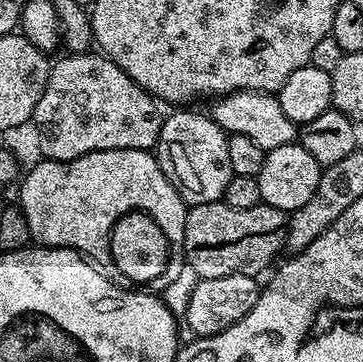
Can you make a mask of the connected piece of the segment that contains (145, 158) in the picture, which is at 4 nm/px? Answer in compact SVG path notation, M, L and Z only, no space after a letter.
M105 149L104 151L94 151L93 153L85 153L85 157L77 157L73 161L57 161L56 159L43 159L39 164L32 169L31 172L24 174L20 185L20 199L18 206L22 207L25 213L25 221L29 221L29 233L32 240L36 244L44 247L68 247L70 251L77 251L82 253L86 258L94 261L100 268L107 269L112 266L111 260L111 231L113 228L119 226L119 219L125 217L131 211L143 211L145 214L151 215L152 219L156 221L162 233L165 233L167 238L167 245L170 254L167 256L167 269L165 278L158 275L149 284L150 290L155 293L161 293L166 288L167 282L176 280L180 273L185 259L183 256L183 242L185 241L185 221L187 220L187 213L189 210L188 204L183 202L183 198L177 193L177 189L173 189L173 185L169 181L169 177L165 177L165 173L161 173L161 165L155 159L151 151L142 151L141 149Z

